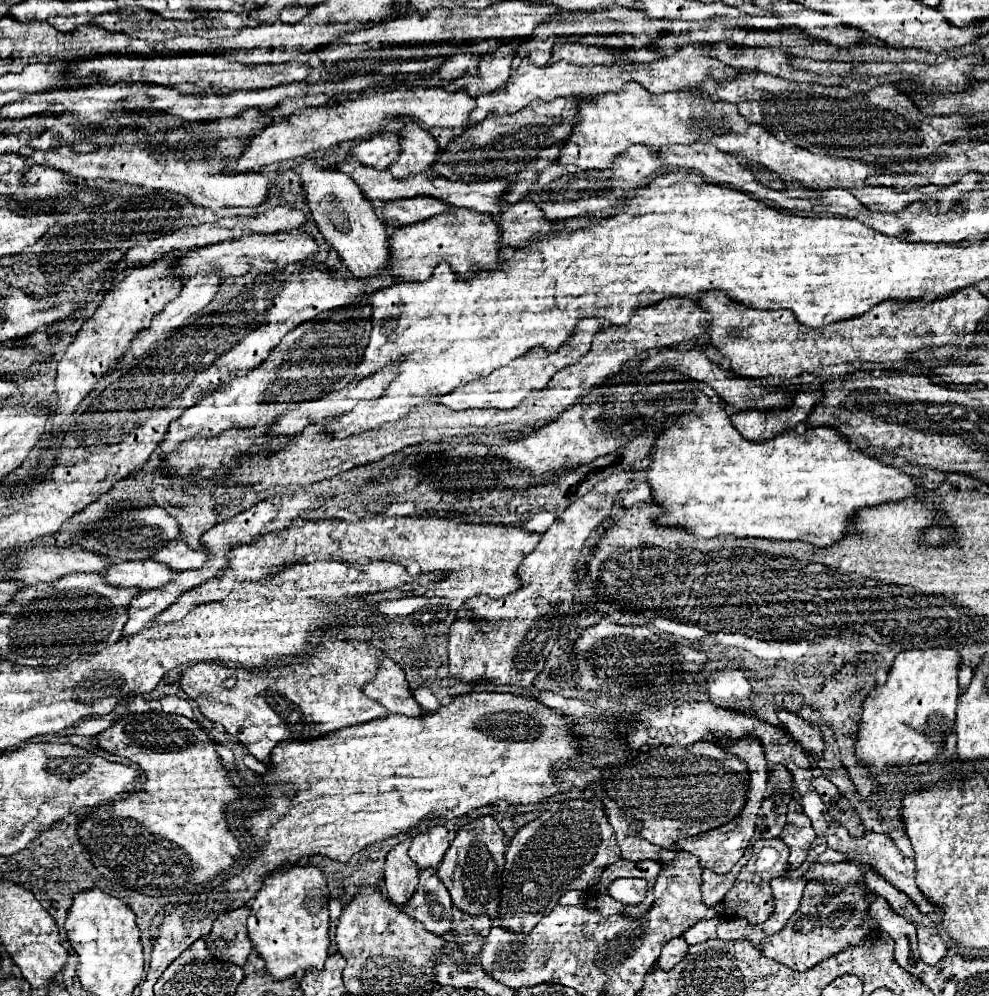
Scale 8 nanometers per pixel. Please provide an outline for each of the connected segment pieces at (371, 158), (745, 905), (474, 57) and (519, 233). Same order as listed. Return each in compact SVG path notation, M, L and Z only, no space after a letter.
M381 132L357 142L355 146L351 146L349 152L365 166L387 170L389 164L399 156L399 136L391 132Z
M781 838L757 840L753 844L753 854L751 854L749 862L743 866L743 870L739 872L735 884L731 886L731 890L723 898L729 912L733 912L731 918L745 918L751 924L763 924L773 914L773 894L771 894L771 888L767 884L775 876L781 876L781 874L785 874L789 870L787 858L789 858L787 846L783 844Z
M457 46L457 54L451 56L449 60L443 62L439 74L443 80L455 80L463 74L473 74L477 70L479 64L479 54L471 54L471 52L463 52L467 46Z
M530 200L509 204L500 211L497 217L493 215L491 217L497 221L500 228L499 244L501 247L517 248L523 240L535 234L551 234L559 230L561 226L561 222L545 220L537 204L533 204Z

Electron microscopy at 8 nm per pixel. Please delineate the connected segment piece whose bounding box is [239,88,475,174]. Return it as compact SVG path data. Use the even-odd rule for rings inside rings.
M397 88L387 92L363 94L357 100L345 100L339 104L325 104L319 108L303 108L301 112L289 118L277 118L271 122L261 136L253 138L239 158L239 172L259 172L263 166L273 162L283 162L299 156L307 156L315 150L325 150L333 144L341 144L347 140L363 138L367 134L375 134L381 126L395 118L417 118L421 126L445 126L457 130L461 134L467 128L469 114L475 108L475 98L467 92L449 94L443 88Z

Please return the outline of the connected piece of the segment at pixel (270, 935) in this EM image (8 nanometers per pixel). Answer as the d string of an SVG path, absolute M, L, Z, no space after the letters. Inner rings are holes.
M285 864L283 868L271 872L263 878L263 886L257 892L257 896L251 900L251 914L247 918L247 930L249 938L265 960L265 970L275 980L285 980L289 976L295 976L299 970L317 968L321 970L327 960L329 950L329 888L323 872L317 866L295 866Z

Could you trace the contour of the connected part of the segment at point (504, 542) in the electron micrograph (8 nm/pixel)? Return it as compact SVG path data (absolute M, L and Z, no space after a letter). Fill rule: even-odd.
M377 514L369 520L357 520L357 524L341 524L341 520L319 520L319 522L303 522L293 524L281 532L271 532L261 536L259 540L251 544L235 546L237 552L237 576L241 578L255 578L263 580L265 576L271 576L273 572L279 572L291 564L297 562L297 558L305 558L309 554L325 554L333 556L345 562L397 562L403 566L419 564L419 570L425 572L443 572L444 578L439 581L439 591L427 591L425 597L444 597L455 602L451 608L459 608L467 598L473 598L477 594L487 594L491 598L503 598L519 588L517 580L517 566L521 560L535 550L537 542L541 540L539 534L529 534L525 528L511 528L511 526L497 526L497 524L467 524L461 516L423 516L423 518L397 518L397 516L383 516Z

